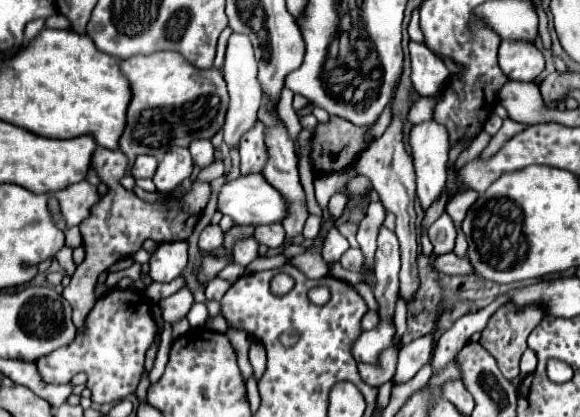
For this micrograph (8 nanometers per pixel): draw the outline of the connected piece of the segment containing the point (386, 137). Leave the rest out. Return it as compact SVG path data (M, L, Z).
M394 115L388 129L380 139L376 139L356 161L356 171L366 175L378 197L380 203L396 215L396 237L400 241L400 255L402 255L402 269L400 269L400 293L408 301L412 293L418 289L418 271L416 271L416 213L414 213L414 201L416 201L416 173L412 165L412 155L406 151L404 145L404 121Z

